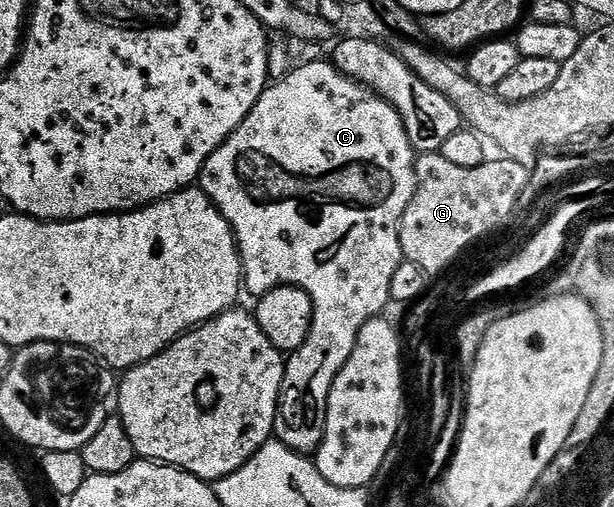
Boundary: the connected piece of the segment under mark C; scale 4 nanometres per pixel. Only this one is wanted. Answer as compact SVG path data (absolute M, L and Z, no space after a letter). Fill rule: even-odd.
M313 60L302 68L294 67L282 80L270 83L259 98L259 102L255 102L251 114L247 114L245 121L229 135L227 142L223 142L223 146L219 146L219 150L215 150L211 158L207 158L199 181L201 191L206 192L213 205L223 214L223 218L227 218L227 222L233 227L237 248L241 251L244 291L254 292L254 297L260 298L265 292L290 284L302 288L313 303L313 325L309 331L309 340L303 342L303 346L299 346L299 350L285 361L281 400L277 404L279 419L273 427L273 436L276 440L283 442L291 451L302 454L316 453L318 446L323 442L327 422L327 398L331 394L331 386L339 370L343 370L347 358L351 358L351 350L355 350L359 330L363 330L367 321L378 319L384 313L381 311L385 307L390 307L391 278L395 278L395 270L399 270L403 259L401 219L417 189L417 156L409 140L403 118L373 89L366 88L350 76L345 76L336 64L325 60Z

